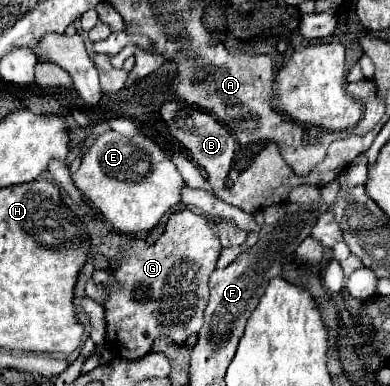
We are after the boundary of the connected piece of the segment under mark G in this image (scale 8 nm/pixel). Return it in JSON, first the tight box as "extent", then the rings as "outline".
{"extent":[102,210,220,360],"outline":[[[190,210],[174,212],[164,234],[154,242],[136,242],[116,254],[120,266],[112,270],[120,286],[102,286],[110,298],[106,308],[106,346],[126,360],[136,360],[152,350],[160,334],[184,344],[190,334],[200,332],[202,314],[208,304],[208,276],[220,256],[220,240],[210,230],[208,220]]]}

